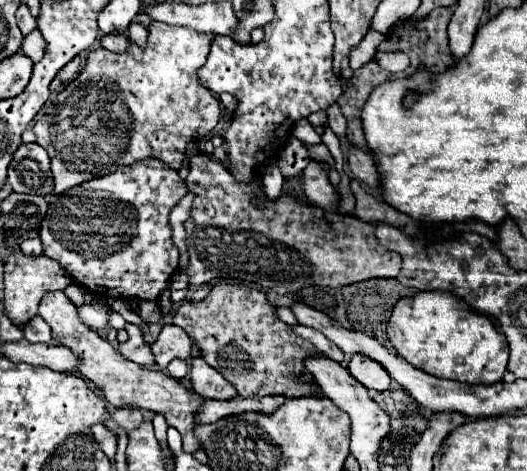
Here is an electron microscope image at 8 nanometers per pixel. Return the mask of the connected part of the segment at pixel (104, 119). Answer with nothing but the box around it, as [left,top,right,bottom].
[32,21,220,193]

